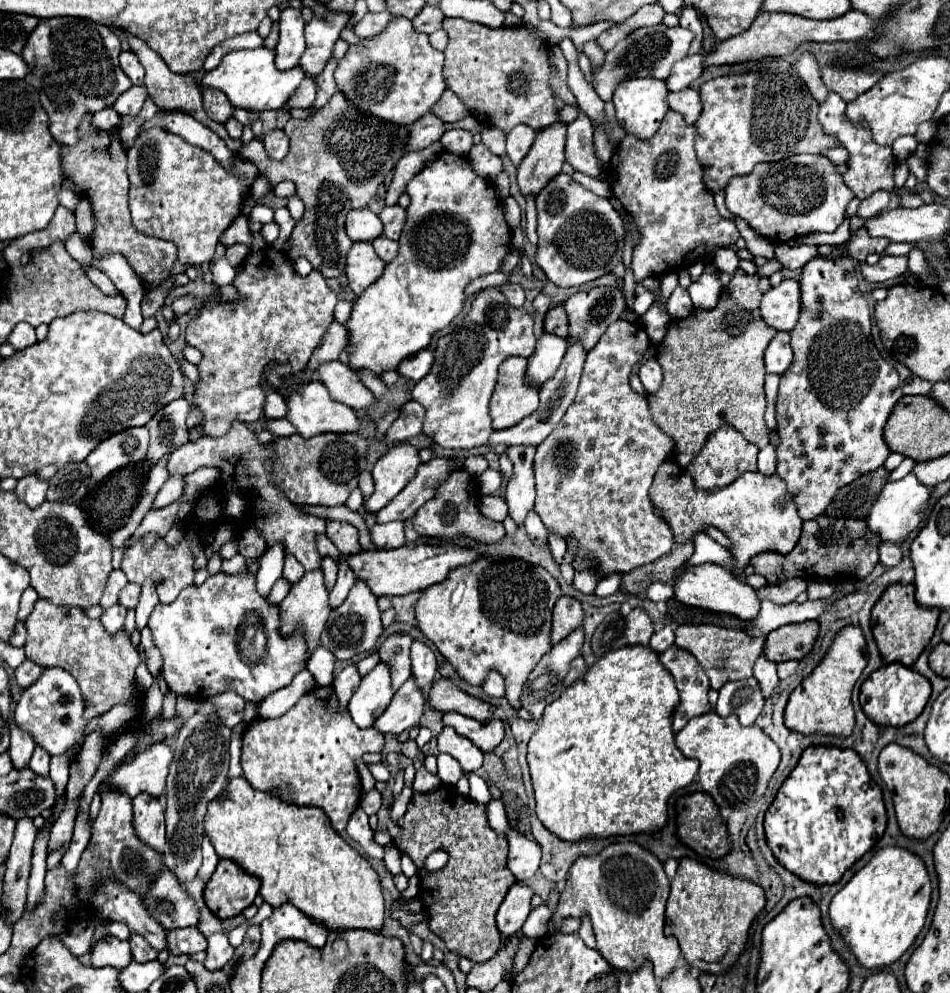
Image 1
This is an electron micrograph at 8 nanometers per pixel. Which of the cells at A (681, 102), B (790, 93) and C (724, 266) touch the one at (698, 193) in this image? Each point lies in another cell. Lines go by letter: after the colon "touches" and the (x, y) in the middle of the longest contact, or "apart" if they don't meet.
A: touches (681, 115)
B: touches (699, 161)
C: touches (719, 250)

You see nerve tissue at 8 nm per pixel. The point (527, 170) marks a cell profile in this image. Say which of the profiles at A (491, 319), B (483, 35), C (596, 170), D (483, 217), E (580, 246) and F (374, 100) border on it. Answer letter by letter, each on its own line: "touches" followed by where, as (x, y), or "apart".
A: apart
B: touches (548, 125)
C: touches (565, 141)
D: apart
E: touches (545, 184)
F: apart

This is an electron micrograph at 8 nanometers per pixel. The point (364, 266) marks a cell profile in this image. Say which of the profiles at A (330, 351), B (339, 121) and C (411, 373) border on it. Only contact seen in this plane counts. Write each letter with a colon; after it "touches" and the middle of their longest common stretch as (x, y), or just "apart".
A: apart
B: touches (345, 258)
C: apart

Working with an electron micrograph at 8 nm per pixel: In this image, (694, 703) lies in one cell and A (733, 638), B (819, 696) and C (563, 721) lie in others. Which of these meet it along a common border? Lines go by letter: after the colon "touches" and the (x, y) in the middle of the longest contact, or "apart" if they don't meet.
A: touches (697, 661)
B: apart
C: touches (676, 690)

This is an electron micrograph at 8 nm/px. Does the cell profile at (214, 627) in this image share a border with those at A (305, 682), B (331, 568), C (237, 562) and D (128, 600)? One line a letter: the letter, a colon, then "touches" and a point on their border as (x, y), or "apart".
A: touches (283, 687)
B: apart
C: touches (232, 573)
D: apart

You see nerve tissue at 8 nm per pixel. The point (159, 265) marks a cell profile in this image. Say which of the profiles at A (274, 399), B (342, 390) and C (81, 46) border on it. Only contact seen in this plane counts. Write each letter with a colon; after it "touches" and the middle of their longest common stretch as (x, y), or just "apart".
A: apart
B: apart
C: touches (76, 130)

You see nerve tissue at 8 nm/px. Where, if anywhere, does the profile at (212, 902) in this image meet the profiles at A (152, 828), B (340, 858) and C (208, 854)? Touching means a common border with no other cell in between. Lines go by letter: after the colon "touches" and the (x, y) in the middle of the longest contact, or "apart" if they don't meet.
A: apart
B: touches (244, 871)
C: touches (213, 872)

